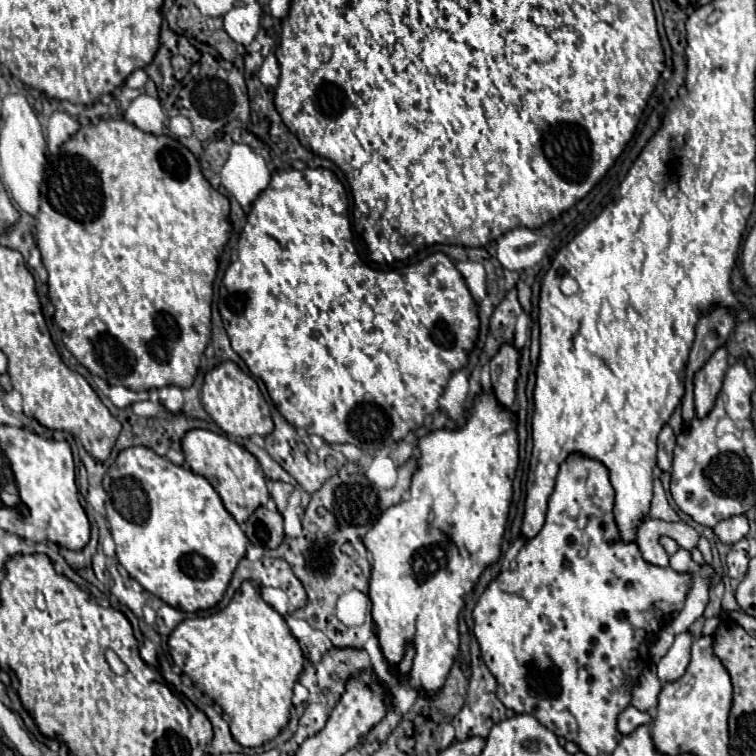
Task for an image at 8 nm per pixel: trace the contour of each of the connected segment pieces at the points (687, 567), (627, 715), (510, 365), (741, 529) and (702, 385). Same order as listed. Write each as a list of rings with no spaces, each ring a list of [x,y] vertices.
[[[679,549],[675,555],[671,555],[671,569],[679,571],[679,573],[687,573],[695,569],[695,563],[691,561],[691,553],[687,549]]]
[[[627,707],[621,715],[619,715],[619,731],[623,733],[623,735],[627,735],[627,733],[631,733],[633,729],[637,729],[639,725],[645,725],[645,723],[649,723],[651,721],[651,717],[647,715],[647,713],[641,713],[641,711],[637,711],[635,707]]]
[[[509,343],[491,359],[491,387],[497,401],[509,409],[515,401],[515,383],[519,377],[519,351]]]
[[[741,515],[741,517],[723,519],[723,521],[719,521],[719,525],[713,527],[713,533],[715,533],[715,537],[717,537],[719,543],[733,545],[733,543],[737,543],[739,539],[743,539],[749,533],[747,517]]]
[[[721,345],[719,349],[715,349],[715,353],[711,353],[711,357],[703,365],[703,369],[699,369],[699,373],[695,373],[693,395],[695,395],[697,417],[705,417],[711,411],[711,407],[717,399],[717,393],[721,391],[725,371],[729,367],[727,359],[729,359],[727,347]]]

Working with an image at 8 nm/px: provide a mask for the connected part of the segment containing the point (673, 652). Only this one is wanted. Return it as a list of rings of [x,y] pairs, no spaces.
[[[689,631],[675,635],[671,649],[657,663],[657,675],[659,675],[661,683],[675,681],[685,673],[689,659],[691,659],[691,643],[693,643],[693,635]]]

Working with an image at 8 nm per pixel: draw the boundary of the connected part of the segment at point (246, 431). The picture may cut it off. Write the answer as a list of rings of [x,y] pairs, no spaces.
[[[223,361],[215,369],[211,369],[205,375],[205,383],[201,389],[201,401],[205,411],[211,415],[211,419],[227,433],[235,437],[267,437],[273,431],[273,421],[269,415],[269,407],[255,383],[255,379],[247,373],[243,373],[233,361]]]

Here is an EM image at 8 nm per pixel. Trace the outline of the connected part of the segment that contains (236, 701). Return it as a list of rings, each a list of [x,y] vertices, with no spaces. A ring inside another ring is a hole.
[[[249,581],[223,611],[181,621],[169,635],[169,653],[173,663],[229,715],[231,735],[239,745],[261,747],[287,727],[293,685],[305,657],[285,619],[259,597]]]

